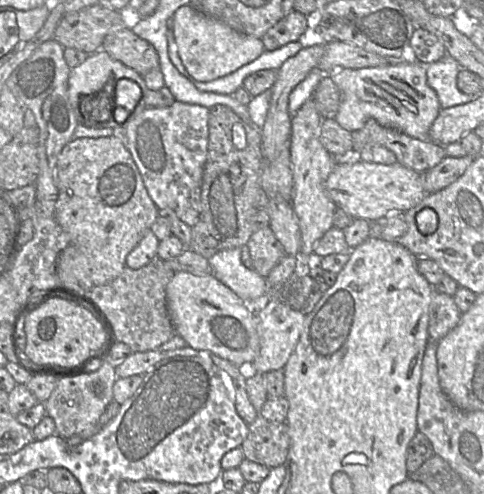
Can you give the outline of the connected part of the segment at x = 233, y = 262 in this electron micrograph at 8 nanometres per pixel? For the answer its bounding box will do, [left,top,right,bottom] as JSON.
[207,247,269,304]

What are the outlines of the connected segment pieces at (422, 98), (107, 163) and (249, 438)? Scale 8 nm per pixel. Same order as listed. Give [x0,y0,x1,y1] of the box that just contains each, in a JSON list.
[[330,56,441,141],[55,136,159,286],[241,415,290,469]]

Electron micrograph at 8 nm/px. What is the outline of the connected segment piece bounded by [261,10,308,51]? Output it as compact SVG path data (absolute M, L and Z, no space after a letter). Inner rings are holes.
M292 11L261 37L266 51L273 51L282 46L298 41L299 37L308 28L307 17L297 11Z

